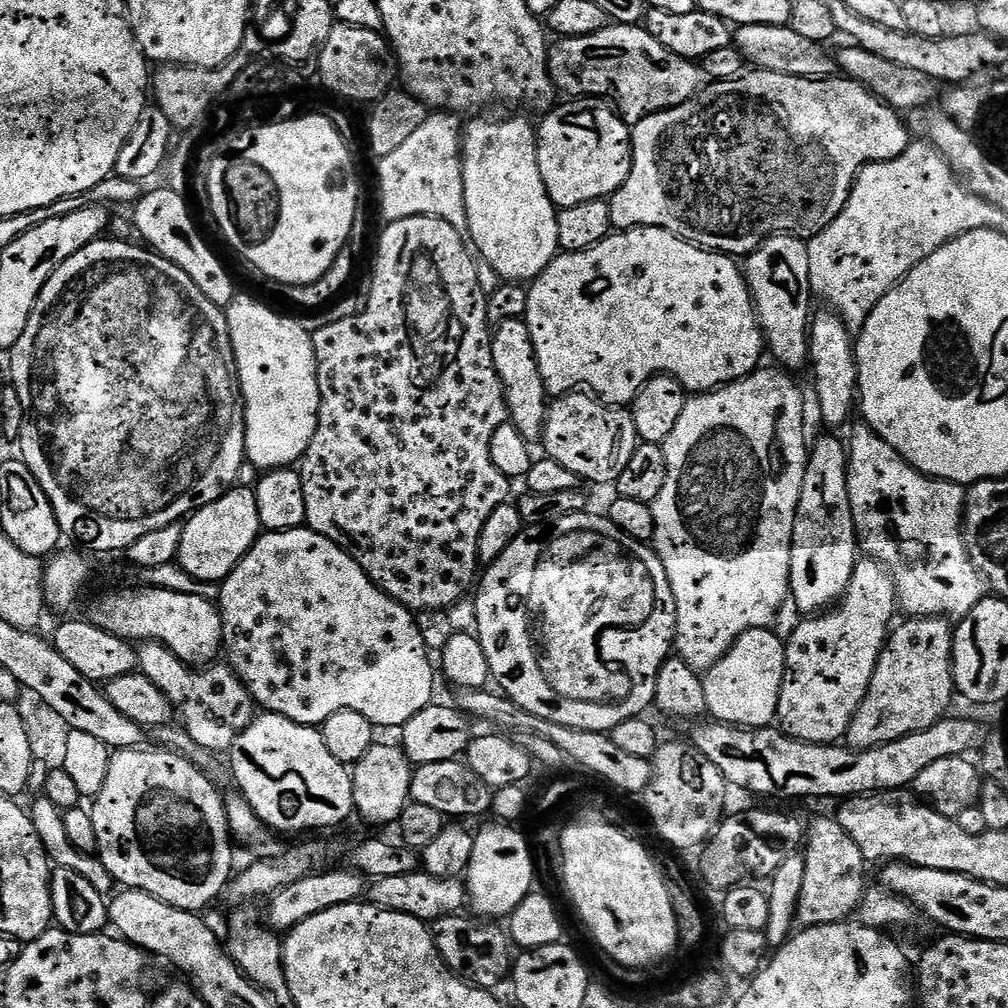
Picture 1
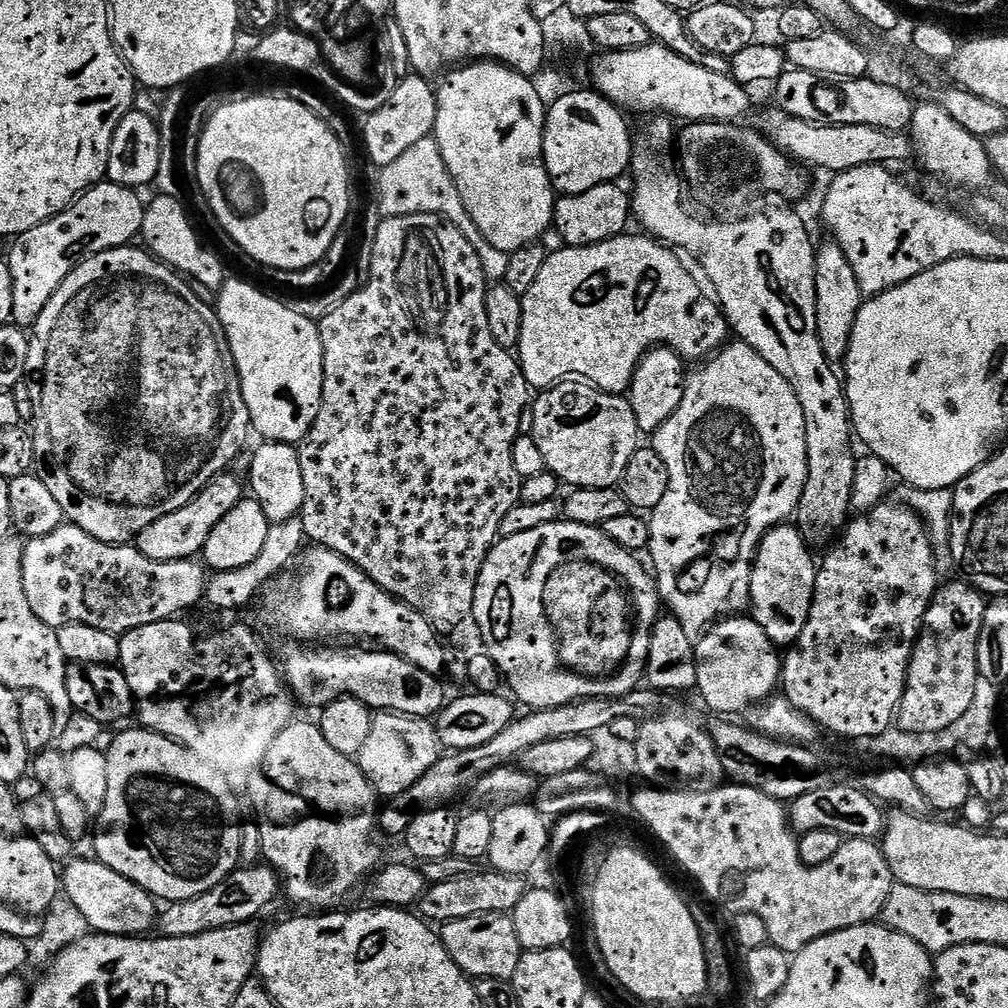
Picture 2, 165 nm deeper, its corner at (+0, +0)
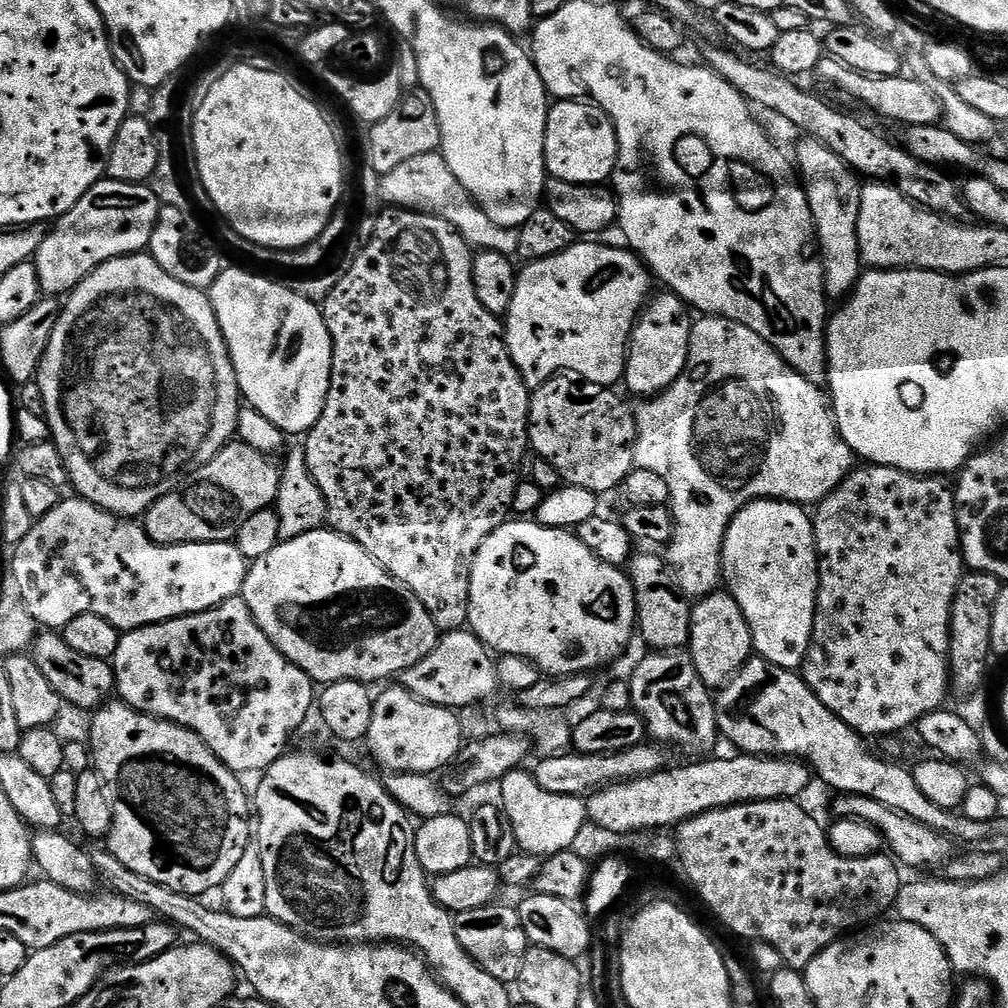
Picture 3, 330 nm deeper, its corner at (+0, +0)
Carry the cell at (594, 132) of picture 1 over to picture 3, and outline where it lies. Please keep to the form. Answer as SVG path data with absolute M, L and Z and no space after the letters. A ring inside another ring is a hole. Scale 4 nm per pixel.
M557 99L549 107L544 143L544 167L553 180L604 186L612 179L618 158L618 138L612 120L597 104Z

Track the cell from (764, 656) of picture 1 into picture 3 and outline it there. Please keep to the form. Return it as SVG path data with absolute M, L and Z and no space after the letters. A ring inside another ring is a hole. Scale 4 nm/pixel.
M717 590L708 596L699 597L692 604L692 625L687 651L692 657L696 673L709 690L719 689L732 679L732 675L754 655L750 626L727 591Z

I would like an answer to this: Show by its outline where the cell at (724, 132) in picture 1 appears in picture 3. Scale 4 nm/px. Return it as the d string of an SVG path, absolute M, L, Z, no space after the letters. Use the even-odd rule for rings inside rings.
M824 58L815 68L815 75L820 75L828 84L836 84L840 92L845 92L852 100L861 100L868 108L873 108L880 116L888 120L897 120L903 126L914 124L934 124L941 119L940 103L931 88L922 86L922 82L914 82L905 76L863 76L850 70L842 62L831 58Z

